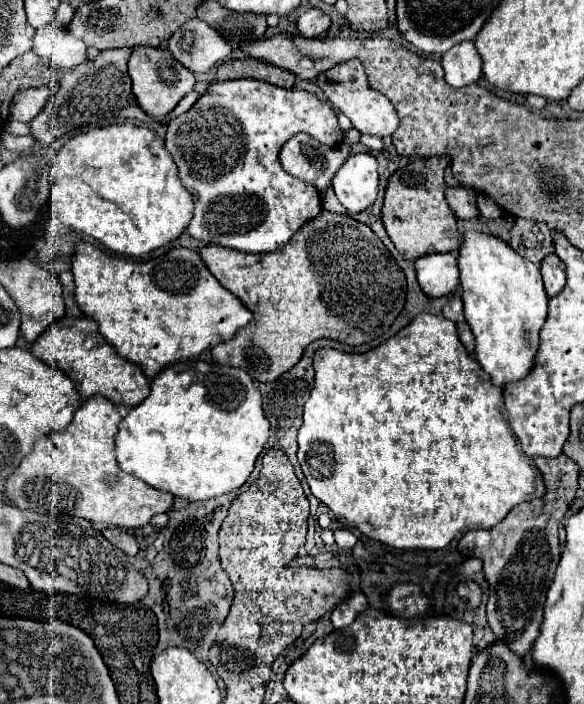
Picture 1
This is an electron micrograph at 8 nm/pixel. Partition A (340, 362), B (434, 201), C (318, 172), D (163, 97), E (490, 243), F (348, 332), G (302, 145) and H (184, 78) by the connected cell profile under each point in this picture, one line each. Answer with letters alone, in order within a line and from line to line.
A
B
C G
D H
E
F

